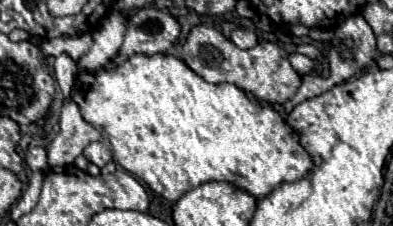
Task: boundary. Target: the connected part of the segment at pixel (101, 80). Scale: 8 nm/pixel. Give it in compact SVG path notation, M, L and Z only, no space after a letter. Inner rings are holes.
M137 54L113 72L101 68L77 76L73 100L79 104L83 118L93 126L103 126L113 146L115 164L123 166L135 178L143 180L153 192L167 200L179 200L191 188L221 180L231 182L253 198L261 200L283 182L305 178L313 170L313 158L299 142L285 118L271 106L249 98L235 84L209 84L197 76L185 62L175 56L155 54L151 58Z

